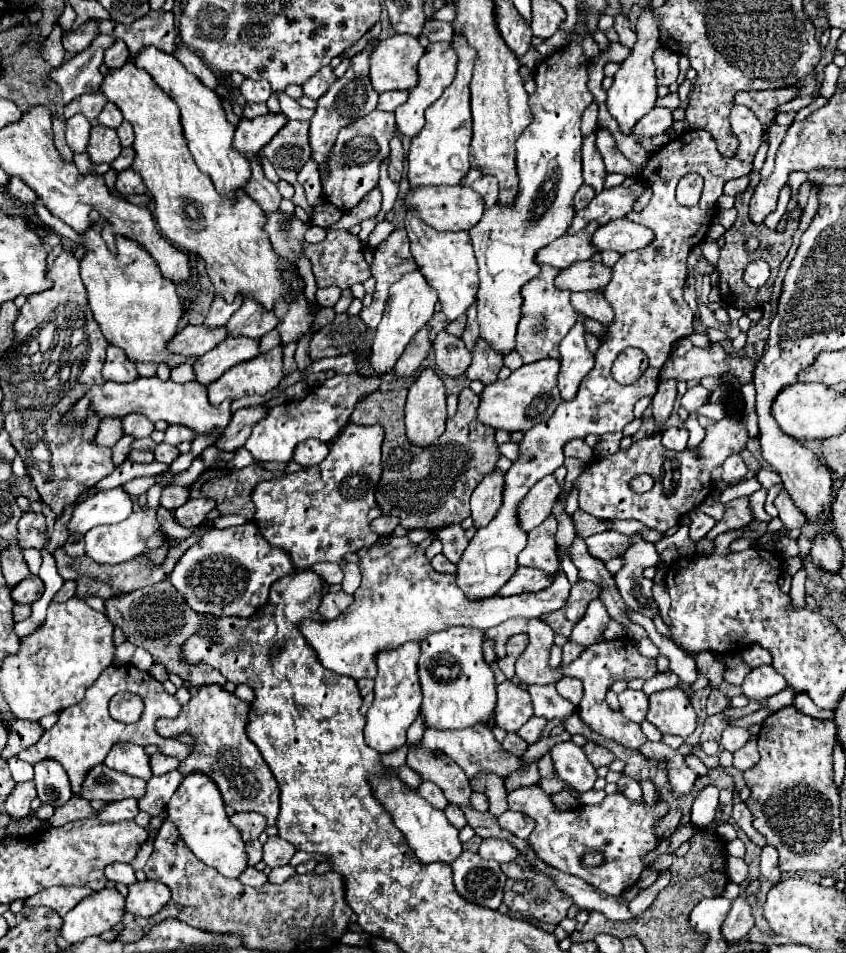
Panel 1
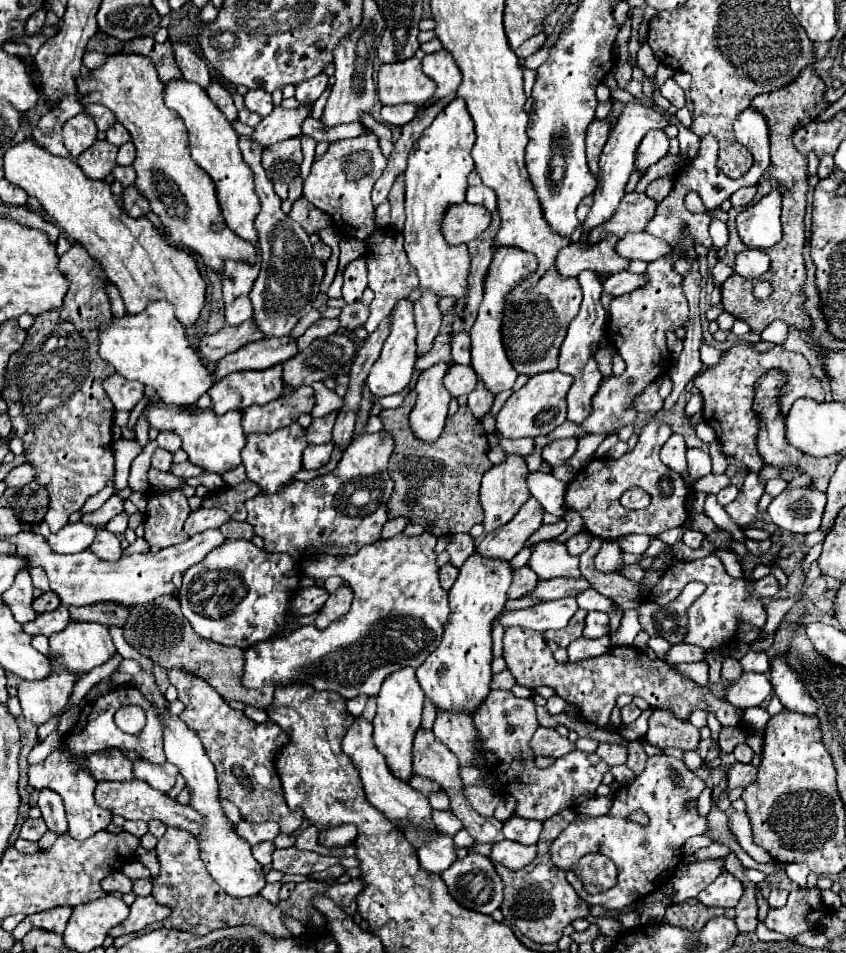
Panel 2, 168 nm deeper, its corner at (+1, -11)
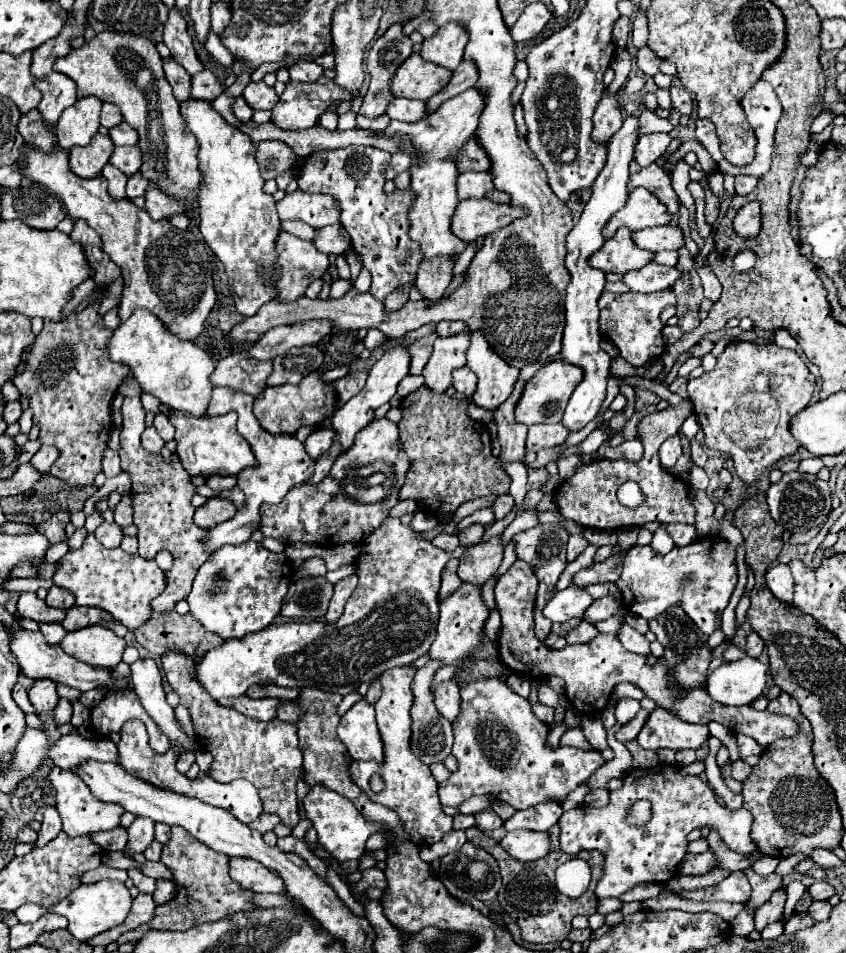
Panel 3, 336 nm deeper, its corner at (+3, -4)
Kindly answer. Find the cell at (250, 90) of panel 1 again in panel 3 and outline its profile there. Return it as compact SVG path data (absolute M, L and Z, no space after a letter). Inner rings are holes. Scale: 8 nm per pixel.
M264 81L258 83L248 83L242 97L252 109L272 109L278 101L278 95L274 87L268 87Z

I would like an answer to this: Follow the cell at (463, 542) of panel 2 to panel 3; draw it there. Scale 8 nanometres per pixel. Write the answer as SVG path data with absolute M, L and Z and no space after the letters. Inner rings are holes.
M474 523L468 529L464 529L458 537L460 537L460 543L462 545L476 545L482 539L482 535L484 535L484 525Z

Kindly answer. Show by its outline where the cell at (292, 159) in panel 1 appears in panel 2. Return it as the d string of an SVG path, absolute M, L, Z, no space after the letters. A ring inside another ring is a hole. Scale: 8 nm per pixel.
M290 138L266 148L262 152L262 166L274 184L276 182L290 184L300 172L302 158L304 156L302 156L300 138Z

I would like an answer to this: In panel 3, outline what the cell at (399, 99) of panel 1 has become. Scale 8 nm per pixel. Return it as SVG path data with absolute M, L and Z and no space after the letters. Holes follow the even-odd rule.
M394 99L394 101L388 105L386 115L388 115L390 119L396 119L396 121L408 121L408 123L422 121L422 119L426 119L426 117L428 117L426 101Z

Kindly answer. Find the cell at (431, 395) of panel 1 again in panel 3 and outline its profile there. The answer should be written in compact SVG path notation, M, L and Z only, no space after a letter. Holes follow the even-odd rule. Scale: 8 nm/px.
M458 333L450 337L438 337L434 341L434 353L424 367L426 387L434 393L442 393L452 383L452 371L466 365L466 351L470 347L470 333Z

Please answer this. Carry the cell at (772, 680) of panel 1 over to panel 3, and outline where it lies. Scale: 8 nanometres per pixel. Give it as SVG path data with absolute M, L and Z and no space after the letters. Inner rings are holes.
M754 657L722 663L708 675L706 691L722 705L750 705L766 689L768 669Z

